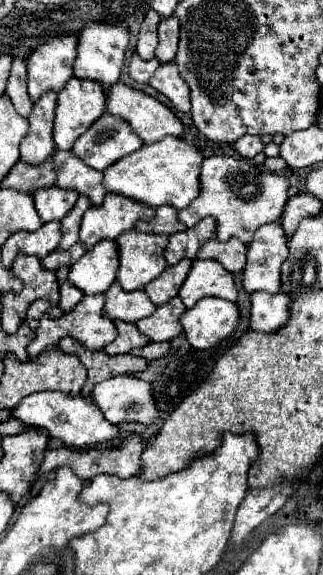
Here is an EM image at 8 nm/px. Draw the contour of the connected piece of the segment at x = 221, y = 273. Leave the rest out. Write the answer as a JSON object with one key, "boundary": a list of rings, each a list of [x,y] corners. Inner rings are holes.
{"boundary":[[[194,259],[178,295],[190,309],[202,297],[222,297],[228,301],[236,301],[238,289],[234,285],[234,277],[222,267],[222,263]]]}

